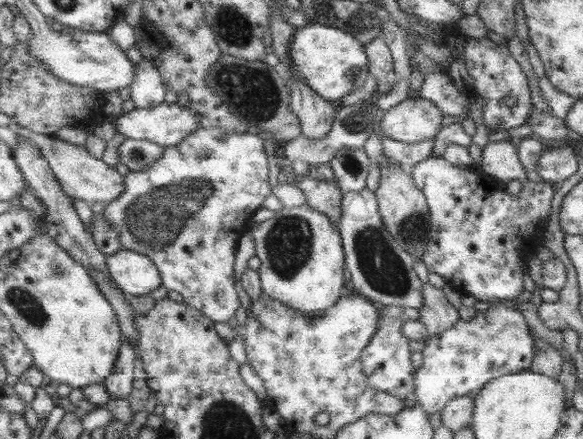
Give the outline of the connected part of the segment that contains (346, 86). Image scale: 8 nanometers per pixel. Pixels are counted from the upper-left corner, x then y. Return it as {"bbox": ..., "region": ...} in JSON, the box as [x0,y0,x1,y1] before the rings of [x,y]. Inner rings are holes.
{"bbox":[290,22,370,103],"region":[[[318,22],[299,28],[292,40],[290,57],[294,61],[296,73],[304,76],[315,92],[334,103],[362,88],[370,74],[366,44],[344,29],[321,25]]]}

